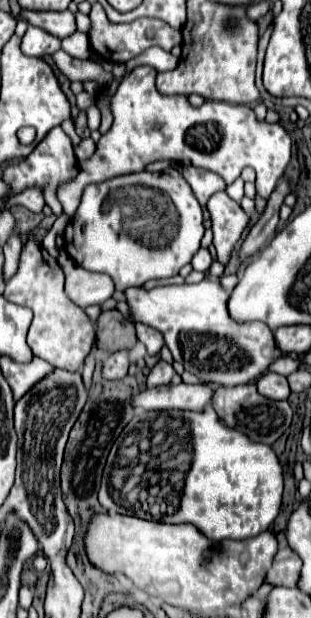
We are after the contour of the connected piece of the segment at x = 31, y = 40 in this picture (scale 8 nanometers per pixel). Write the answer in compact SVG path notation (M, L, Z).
M29 27L25 37L23 37L21 49L27 55L43 57L43 55L51 55L57 49L61 49L61 39L43 31L43 29L39 29L39 27Z

